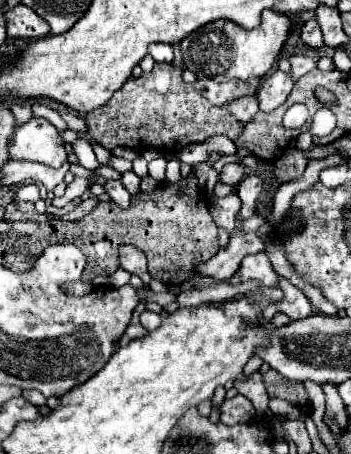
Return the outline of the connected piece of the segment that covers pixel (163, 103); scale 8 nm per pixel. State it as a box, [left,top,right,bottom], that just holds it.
[86,63,244,151]

